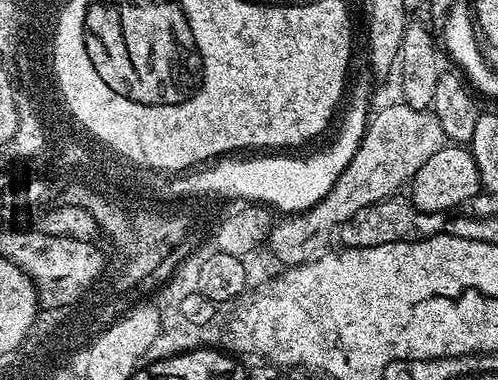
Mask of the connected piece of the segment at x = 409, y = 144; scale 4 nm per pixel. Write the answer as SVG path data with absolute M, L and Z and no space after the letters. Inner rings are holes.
M397 100L394 106L385 106L374 113L365 127L365 135L351 156L351 164L343 168L339 180L310 210L303 210L274 221L269 231L267 247L282 263L282 267L298 266L304 262L323 256L330 249L329 241L334 241L338 227L351 219L355 212L368 205L392 198L401 185L408 183L447 144L443 127L433 115L432 109L416 110Z

